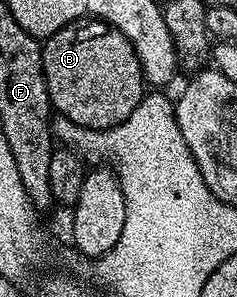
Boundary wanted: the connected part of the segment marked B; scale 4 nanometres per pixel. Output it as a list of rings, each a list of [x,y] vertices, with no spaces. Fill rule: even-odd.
[[[78,19],[70,25],[64,25],[58,33],[44,38],[41,45],[42,71],[46,79],[47,95],[52,108],[61,112],[73,127],[82,129],[110,129],[135,107],[139,107],[141,98],[147,92],[147,82],[139,59],[131,47],[131,43],[113,25],[96,19]]]

